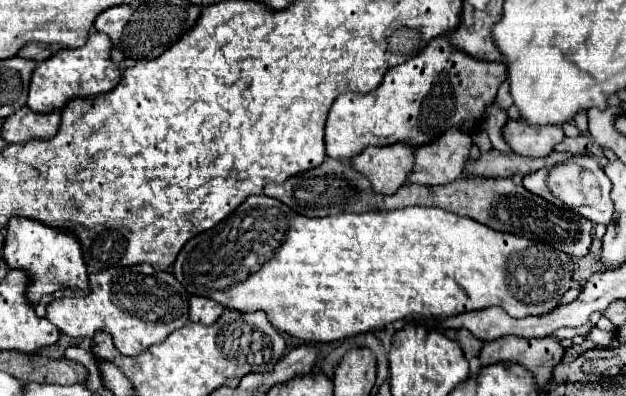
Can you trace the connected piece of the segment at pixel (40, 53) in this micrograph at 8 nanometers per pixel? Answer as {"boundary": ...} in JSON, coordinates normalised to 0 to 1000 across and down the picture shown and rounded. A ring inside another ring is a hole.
{"boundary":[[[45,109],[38,124],[32,124],[32,144],[64,159],[70,149],[80,149],[86,129],[96,129],[96,124],[102,124],[99,109]]]}

